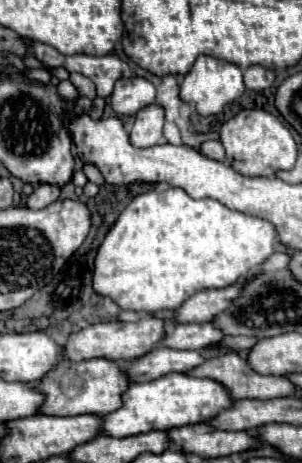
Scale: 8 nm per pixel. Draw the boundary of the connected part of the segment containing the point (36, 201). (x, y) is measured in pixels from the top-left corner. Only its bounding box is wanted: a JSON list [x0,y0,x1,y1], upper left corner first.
[26,183,60,209]

